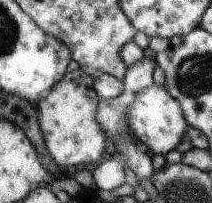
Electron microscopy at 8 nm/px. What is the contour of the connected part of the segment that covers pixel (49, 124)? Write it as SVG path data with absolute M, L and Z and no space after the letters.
M78 69L67 74L36 105L37 119L44 139L44 147L57 166L93 165L103 157L105 149L108 149L107 142L109 140L95 119L98 103L100 102L99 96L95 89L95 77Z

